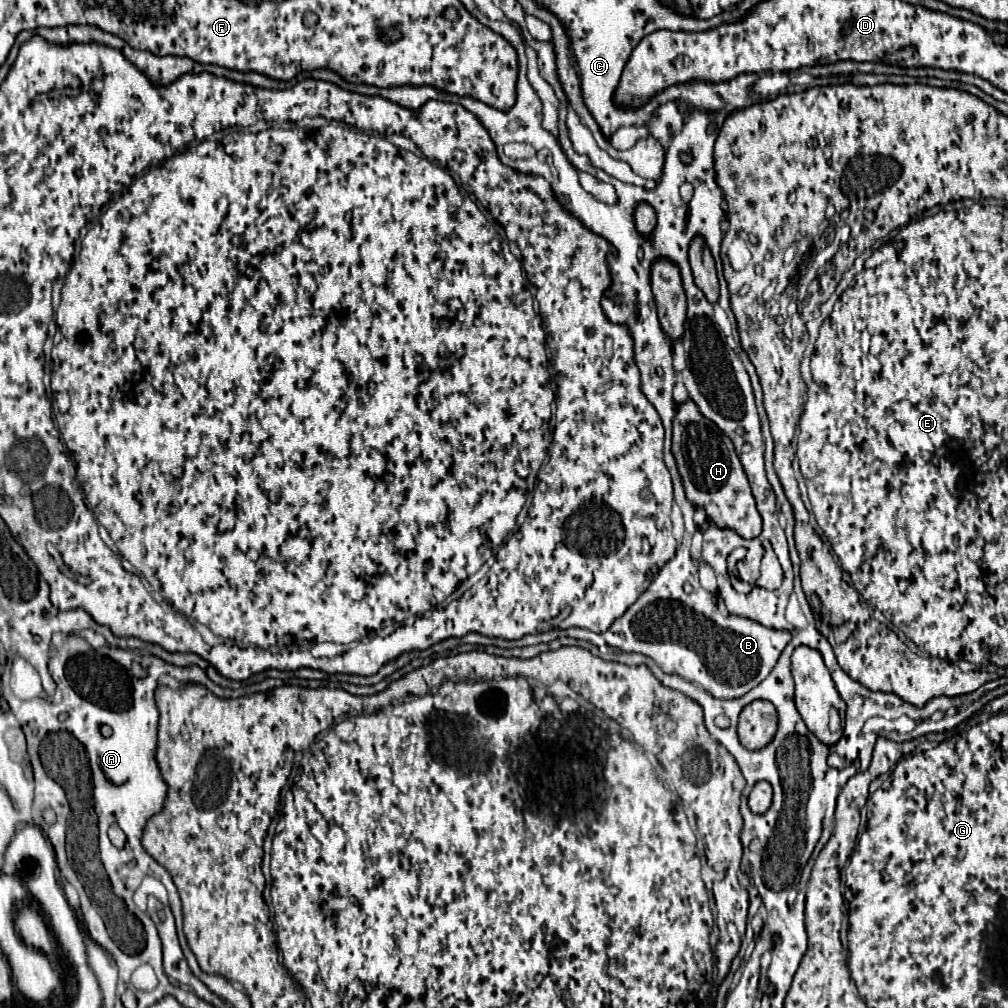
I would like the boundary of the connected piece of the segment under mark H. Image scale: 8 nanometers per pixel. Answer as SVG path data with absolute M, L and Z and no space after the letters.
M687 400L677 408L673 418L673 456L683 480L687 498L703 508L717 526L731 526L743 538L755 538L761 534L761 514L755 506L747 476L735 454L733 442L695 406Z

